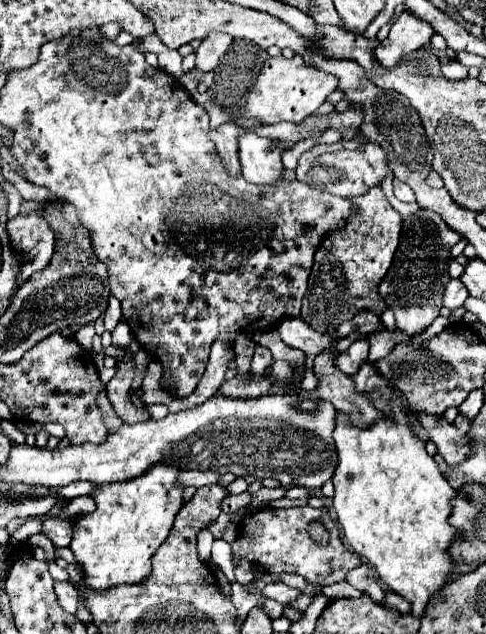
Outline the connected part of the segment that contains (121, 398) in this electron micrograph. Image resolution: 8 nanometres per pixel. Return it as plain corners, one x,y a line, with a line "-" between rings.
127,352
127,358
123,362
117,362
117,374
107,384
107,396
109,396
117,416
123,418
123,422
127,422
127,424
145,422
151,418
147,410
133,406
133,402
129,398
133,378
135,378
135,366
131,362
131,354

